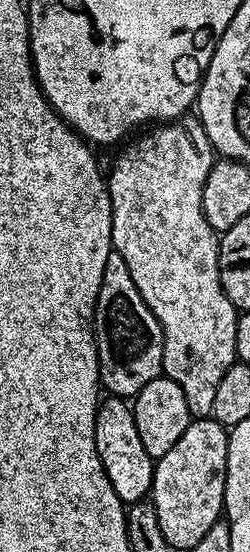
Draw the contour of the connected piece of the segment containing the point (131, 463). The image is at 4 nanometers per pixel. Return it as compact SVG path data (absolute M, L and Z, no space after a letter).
M111 394L101 399L100 405L96 408L94 442L98 446L98 458L102 458L106 478L110 478L114 494L118 494L122 503L129 506L145 499L152 490L154 457L146 454L146 446L142 446L138 426L134 426L132 406L127 399Z

